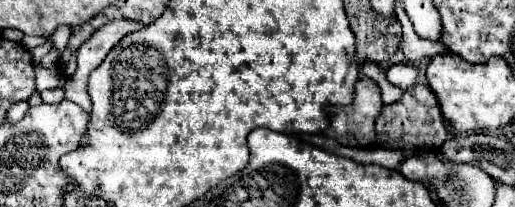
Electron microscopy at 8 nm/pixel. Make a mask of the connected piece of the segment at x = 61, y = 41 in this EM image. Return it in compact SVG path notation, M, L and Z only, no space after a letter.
M59 28L51 40L53 40L53 46L57 48L59 54L63 54L63 50L67 48L67 42L69 42L69 36L71 36L71 28Z

